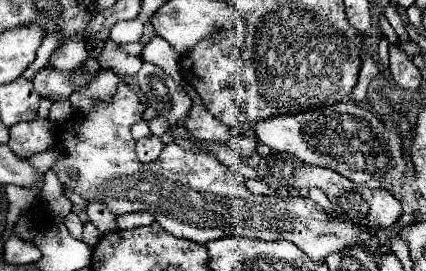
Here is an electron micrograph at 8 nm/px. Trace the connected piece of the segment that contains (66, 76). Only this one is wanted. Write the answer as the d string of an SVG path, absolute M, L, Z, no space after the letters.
M45 67L35 75L33 85L35 85L37 93L41 93L41 97L55 101L61 97L69 97L75 91L71 85L71 75L73 75L73 71L71 73L59 73L53 67Z

